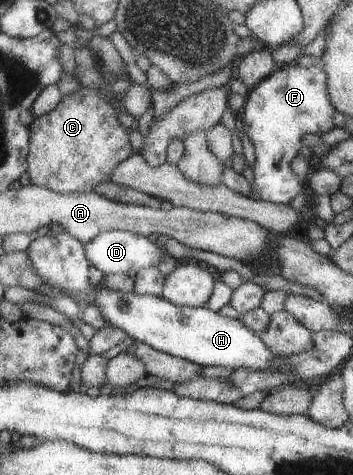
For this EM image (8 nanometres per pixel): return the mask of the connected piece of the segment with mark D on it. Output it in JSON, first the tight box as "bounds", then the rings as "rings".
{"bounds":[84,230,166,274],"rings":[[[123,230],[104,231],[84,244],[87,261],[105,274],[127,274],[129,270],[139,271],[150,266],[158,266],[166,254],[166,248],[158,246],[147,236],[140,236]]]}

